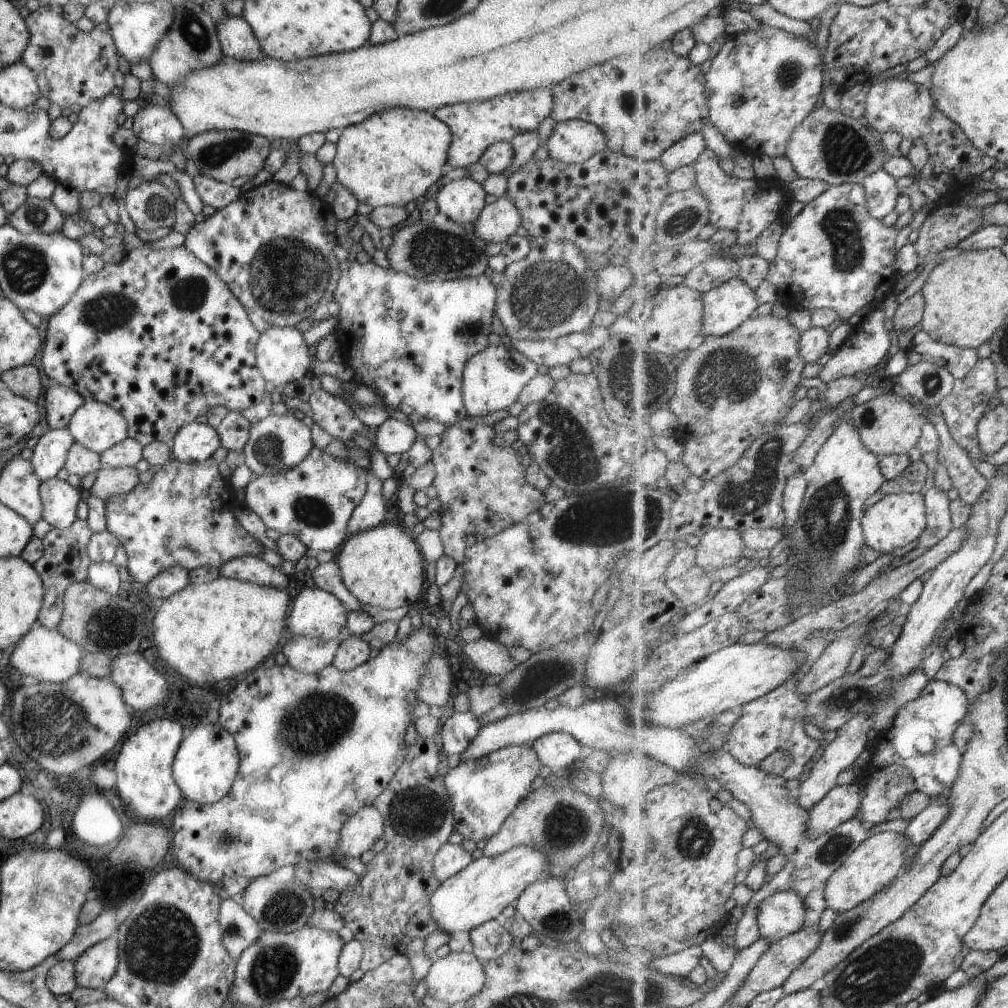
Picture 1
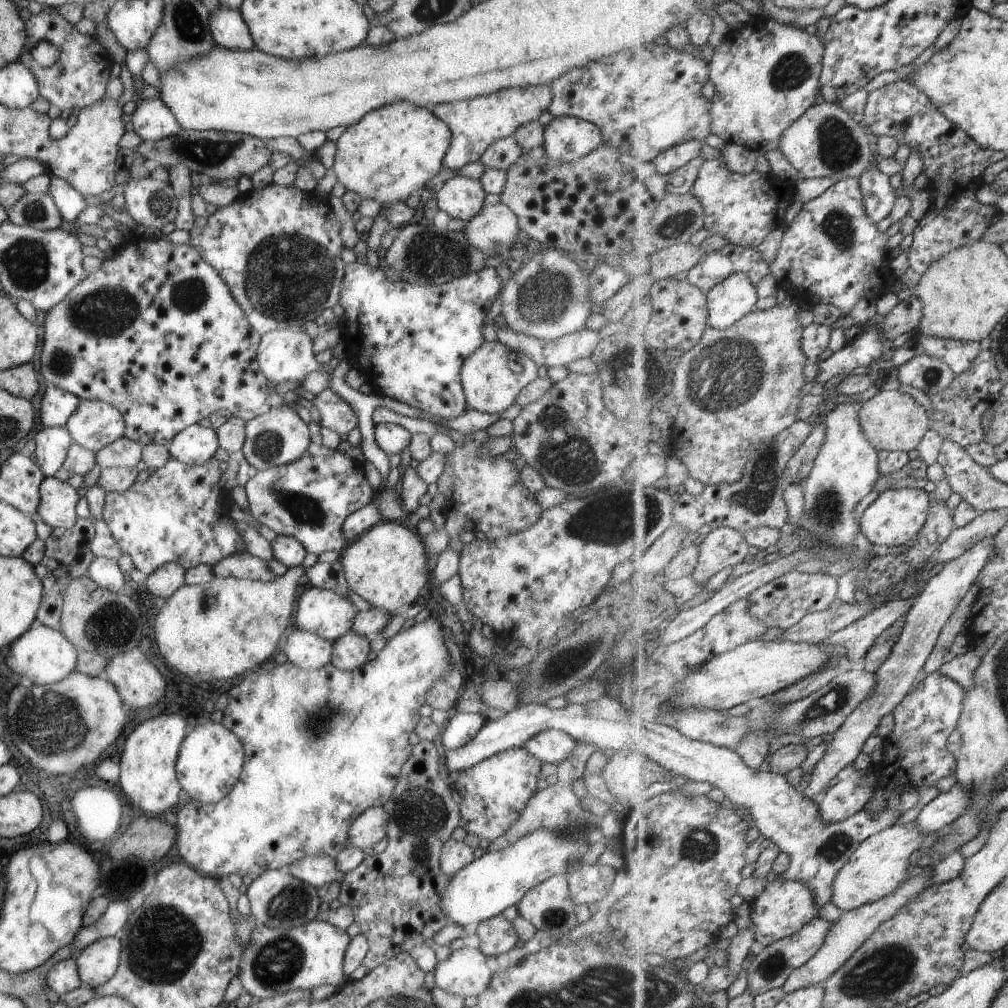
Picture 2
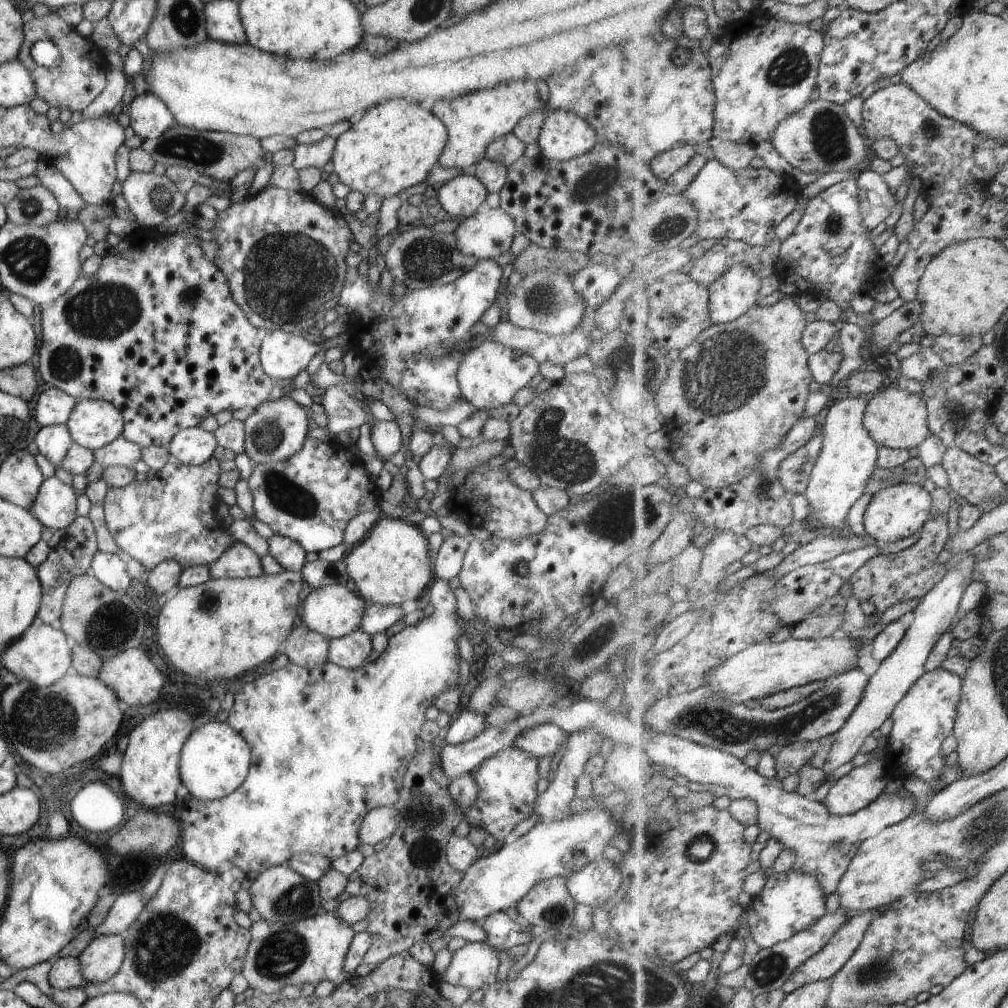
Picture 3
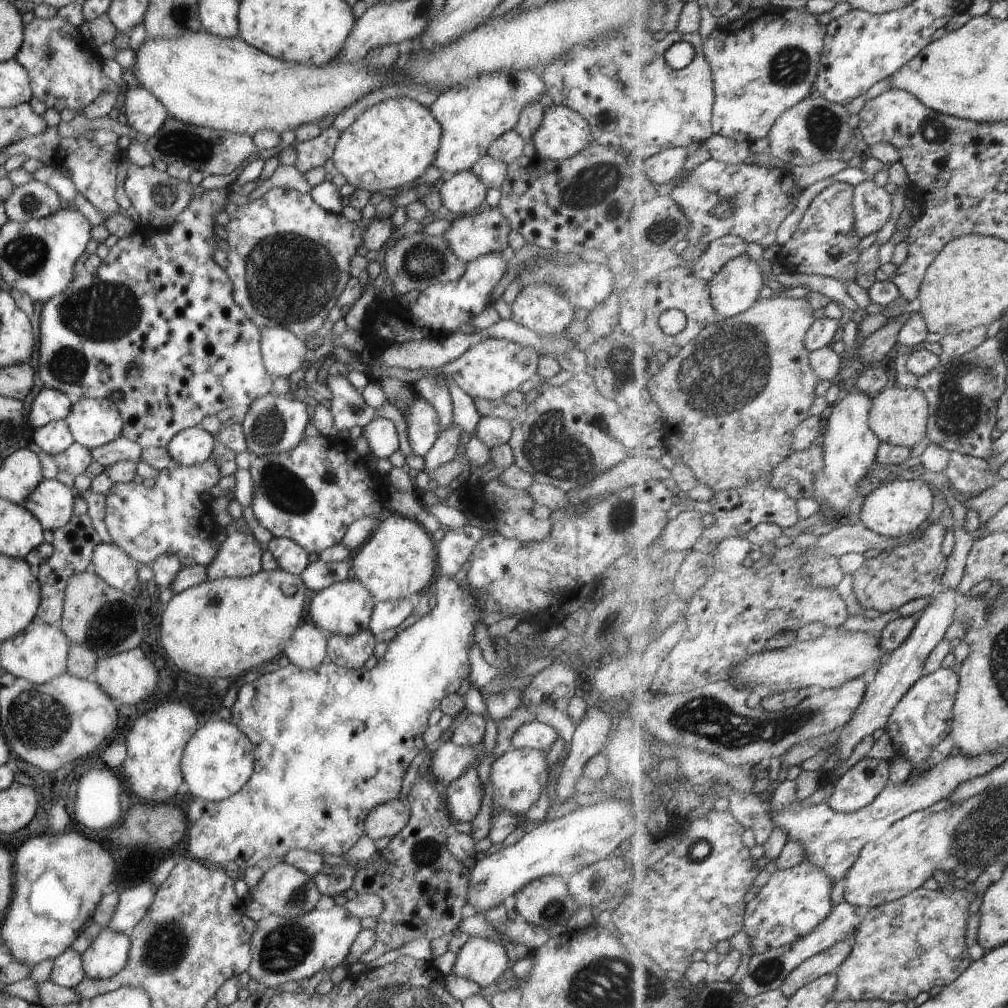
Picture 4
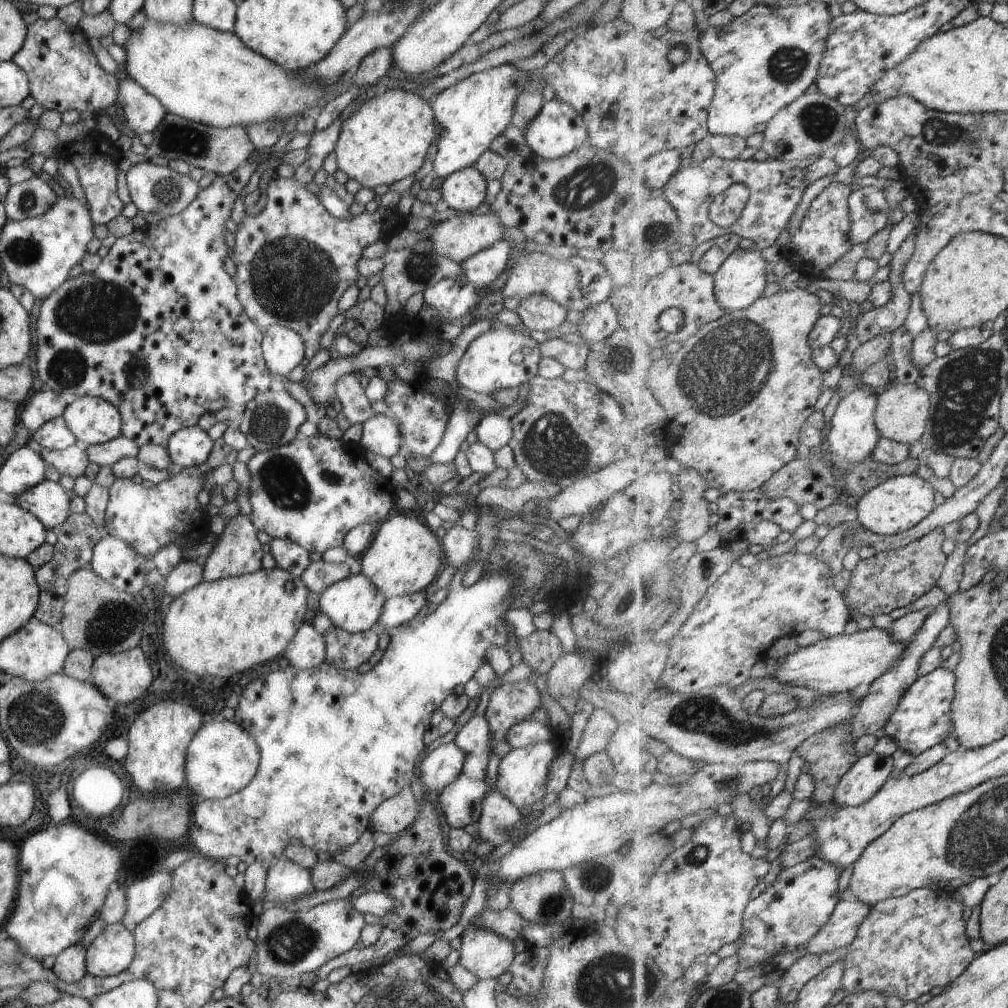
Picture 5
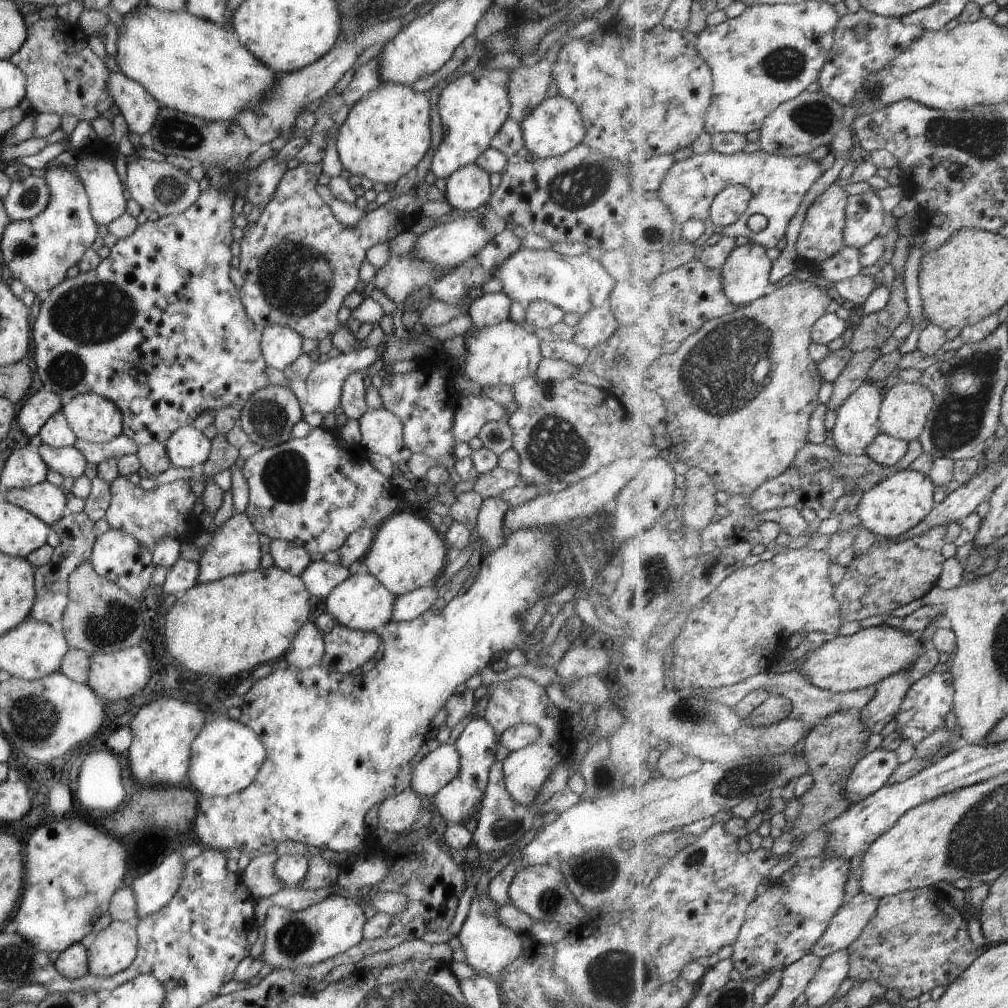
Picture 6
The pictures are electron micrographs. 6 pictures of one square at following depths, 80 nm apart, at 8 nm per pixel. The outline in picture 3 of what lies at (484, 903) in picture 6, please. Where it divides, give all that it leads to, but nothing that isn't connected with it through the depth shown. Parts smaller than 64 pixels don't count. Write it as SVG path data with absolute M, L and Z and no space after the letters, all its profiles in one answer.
M469 942L451 956L451 962L442 974L437 975L438 982L445 982L471 990L485 990L496 982L495 973L499 964L498 952L491 950L484 942Z

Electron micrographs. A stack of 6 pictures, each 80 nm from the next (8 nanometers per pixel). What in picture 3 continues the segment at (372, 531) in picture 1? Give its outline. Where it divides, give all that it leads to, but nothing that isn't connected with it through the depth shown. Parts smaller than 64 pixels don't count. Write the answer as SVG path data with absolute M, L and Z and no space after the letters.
M380 516L367 535L353 547L347 549L342 559L347 577L353 581L362 599L371 604L379 604L379 606L400 606L406 600L424 597L426 589L432 582L428 549L427 537L417 525L400 518Z

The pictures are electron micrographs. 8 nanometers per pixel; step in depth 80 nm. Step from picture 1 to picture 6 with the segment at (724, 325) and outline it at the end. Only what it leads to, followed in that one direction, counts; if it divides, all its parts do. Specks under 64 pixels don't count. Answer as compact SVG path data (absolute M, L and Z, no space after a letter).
M747 242L738 246L721 270L726 295L738 307L764 297L771 288L771 264L767 247L762 244Z

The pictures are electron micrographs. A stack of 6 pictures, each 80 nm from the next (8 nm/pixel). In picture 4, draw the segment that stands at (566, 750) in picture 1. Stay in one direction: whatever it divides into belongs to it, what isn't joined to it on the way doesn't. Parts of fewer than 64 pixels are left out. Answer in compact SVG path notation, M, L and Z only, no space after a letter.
M534 720L529 724L522 724L515 730L510 741L510 747L547 751L557 736L559 734L555 728Z

